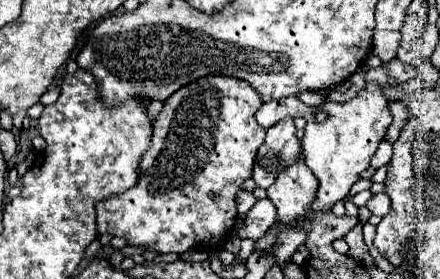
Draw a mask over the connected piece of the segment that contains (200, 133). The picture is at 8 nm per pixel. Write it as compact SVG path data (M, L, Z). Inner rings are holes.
M203 77L171 95L153 121L151 143L139 163L135 187L95 205L99 233L123 237L127 245L147 247L157 253L185 253L209 247L213 247L213 251L221 249L227 241L227 233L235 227L235 195L241 183L251 177L255 153L265 139L265 129L255 121L255 111L261 103L259 93L249 83L233 77ZM209 193L217 193L217 201L213 201Z

